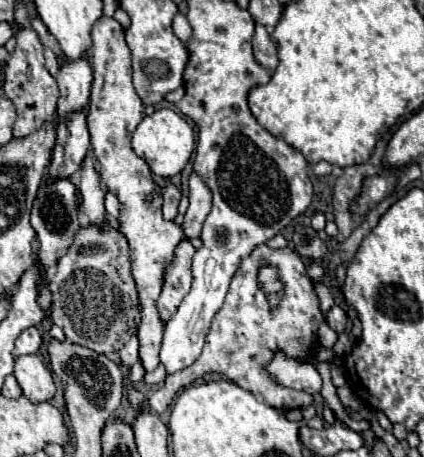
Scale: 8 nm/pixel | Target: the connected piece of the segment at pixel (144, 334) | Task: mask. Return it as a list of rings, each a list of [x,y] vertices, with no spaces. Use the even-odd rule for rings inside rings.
[[[99,17],[91,29],[93,45],[89,47],[89,57],[93,63],[95,79],[91,85],[91,101],[89,101],[91,109],[87,115],[87,125],[89,125],[91,145],[99,165],[99,173],[103,173],[103,183],[113,195],[117,195],[121,203],[121,215],[117,221],[119,221],[119,231],[129,243],[131,277],[137,283],[139,303],[141,303],[141,323],[137,335],[141,345],[139,357],[147,371],[143,380],[147,384],[157,384],[165,380],[167,372],[162,364],[159,365],[163,321],[155,305],[163,287],[165,267],[173,261],[175,247],[183,239],[183,231],[181,225],[163,219],[161,195],[147,199],[151,193],[159,191],[159,185],[155,183],[147,163],[131,149],[131,135],[145,117],[143,115],[145,105],[141,103],[131,83],[131,53],[127,53],[127,43],[123,41],[123,33],[125,33],[123,27],[113,17]]]

